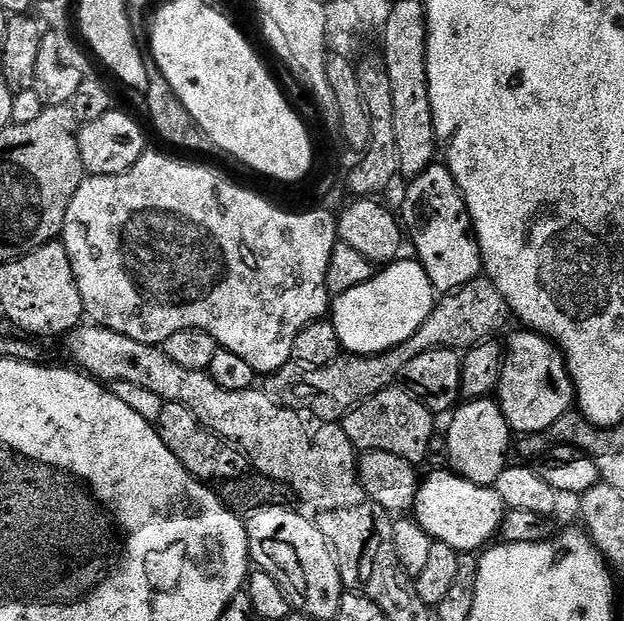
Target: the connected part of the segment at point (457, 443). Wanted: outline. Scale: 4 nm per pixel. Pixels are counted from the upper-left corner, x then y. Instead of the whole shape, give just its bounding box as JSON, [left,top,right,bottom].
[445,398,513,486]

